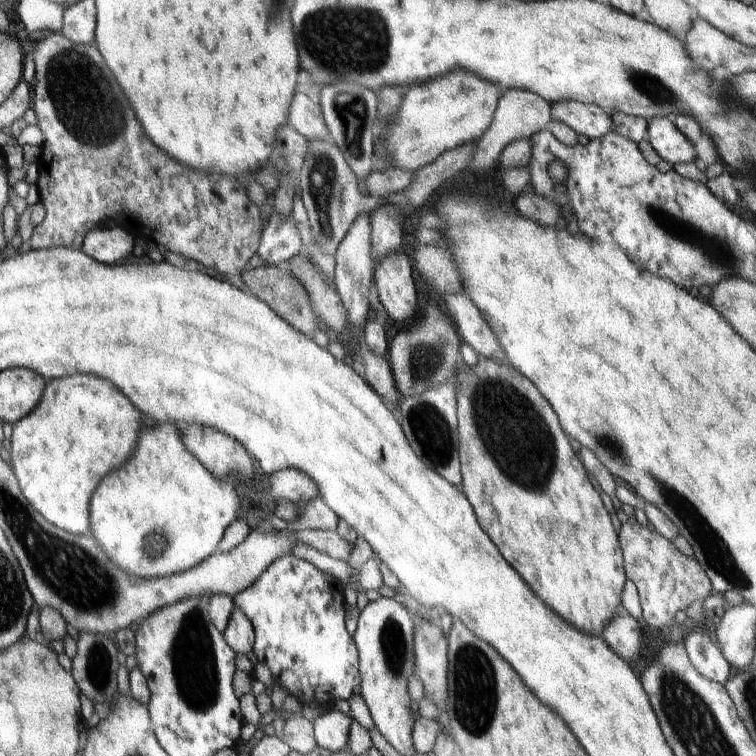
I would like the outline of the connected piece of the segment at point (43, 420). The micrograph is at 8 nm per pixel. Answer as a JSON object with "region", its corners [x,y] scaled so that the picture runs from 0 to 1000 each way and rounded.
{"region":[[[101,495],[101,497],[90,497],[90,500],[83,499],[62,504],[56,528],[50,532],[50,536],[45,540],[44,545],[40,545],[36,550],[32,550],[32,553],[24,556],[24,558],[17,562],[16,581],[8,587],[13,599],[13,618],[20,628],[29,655],[62,690],[66,690],[66,693],[74,696],[74,698],[95,708],[118,709],[122,704],[118,693],[119,659],[122,657],[124,648],[130,644],[130,640],[138,634],[138,630],[147,623],[159,619],[159,616],[167,611],[167,606],[171,606],[175,602],[175,595],[179,593],[185,566],[189,563],[190,560],[185,554],[184,544],[169,530],[169,526],[148,508],[148,505],[144,505],[138,500],[126,496],[122,497],[122,495]]]}

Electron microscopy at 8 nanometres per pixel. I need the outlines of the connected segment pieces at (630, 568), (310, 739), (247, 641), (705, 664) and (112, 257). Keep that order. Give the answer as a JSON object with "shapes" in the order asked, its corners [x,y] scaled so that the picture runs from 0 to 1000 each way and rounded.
{"shapes":[[[[827,692],[823,693],[816,712],[824,731],[827,765],[841,774],[851,817],[860,828],[881,835],[893,824],[897,810],[907,808],[918,796],[930,796],[943,784],[939,765],[934,762],[919,738],[899,731],[889,716],[877,712],[861,697]]],[[[378,946],[378,958],[373,966],[373,980],[384,987],[385,992],[398,997],[409,997],[419,989],[414,971],[414,959],[396,946]]],[[[313,800],[308,803],[295,844],[311,865],[328,866],[335,860],[337,852],[336,831],[325,812]]],[[[923,832],[906,841],[906,862],[917,884],[935,899],[958,906],[966,894],[966,878],[951,854]]],[[[167,298],[152,302],[123,303],[108,323],[108,332],[128,347],[151,351],[176,341],[179,307]]]]}

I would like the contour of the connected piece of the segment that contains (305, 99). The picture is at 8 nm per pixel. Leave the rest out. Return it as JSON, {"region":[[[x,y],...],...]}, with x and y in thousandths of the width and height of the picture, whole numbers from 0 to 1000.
{"region":[[[397,116],[392,118],[388,132],[384,135],[381,155],[381,164],[385,169],[390,171],[396,177],[399,177],[407,187],[437,183],[435,173],[426,157],[426,148],[423,147],[422,138],[414,135],[410,127]]]}

